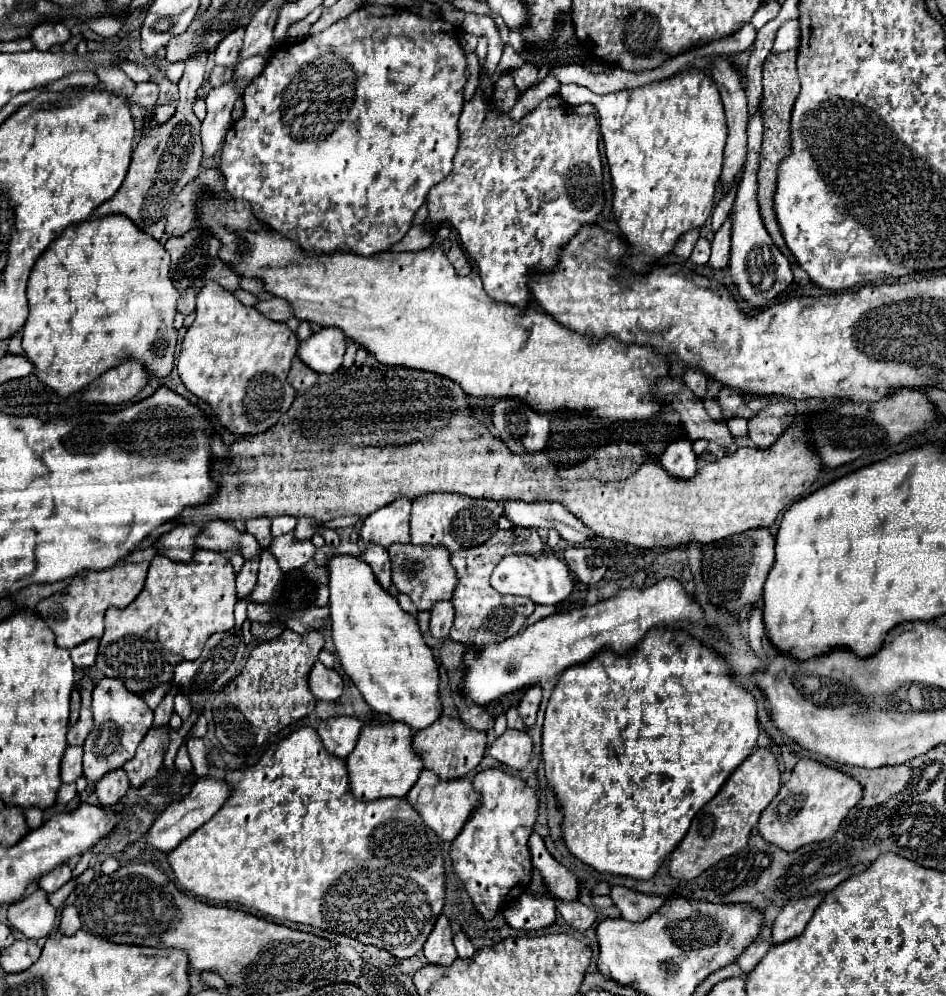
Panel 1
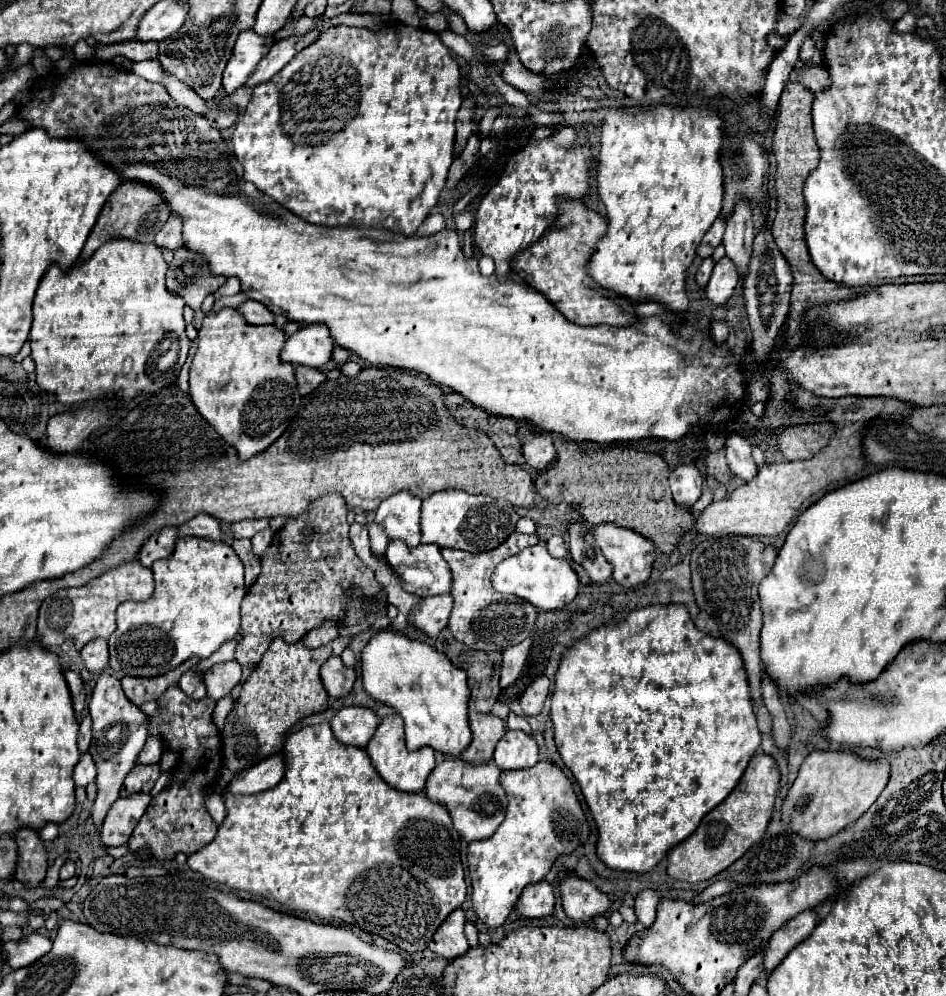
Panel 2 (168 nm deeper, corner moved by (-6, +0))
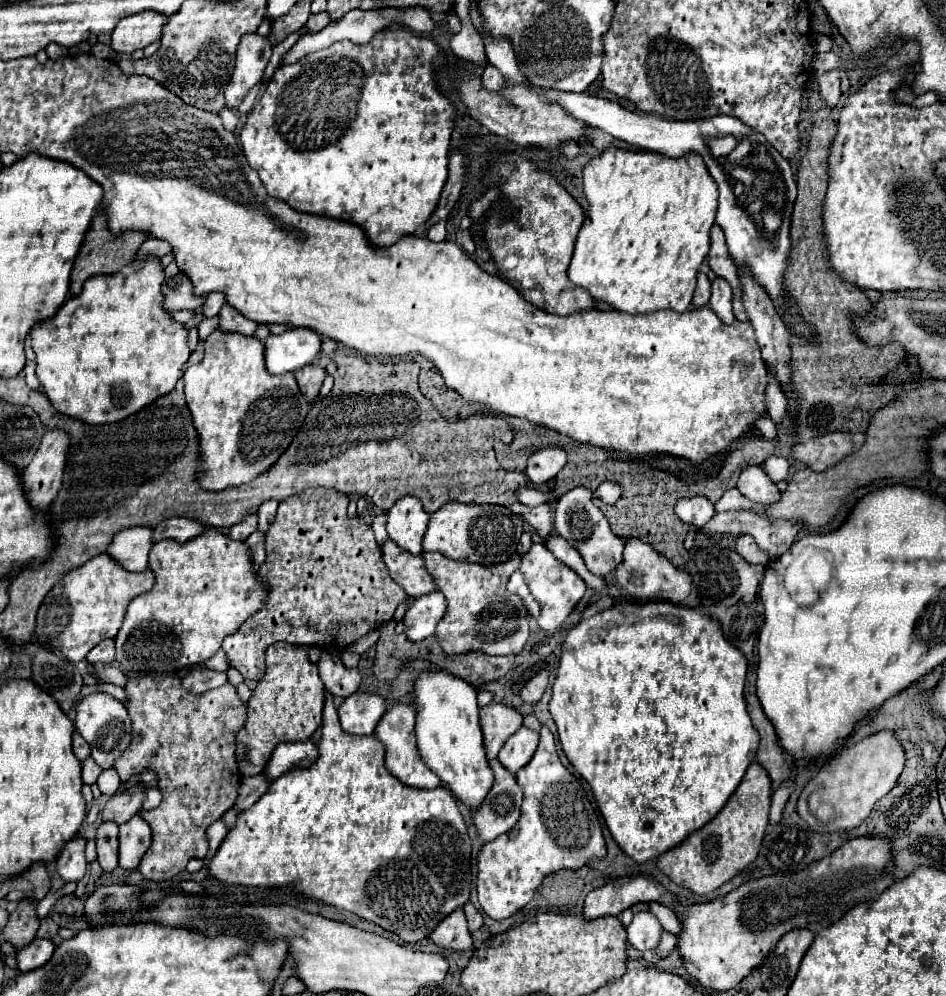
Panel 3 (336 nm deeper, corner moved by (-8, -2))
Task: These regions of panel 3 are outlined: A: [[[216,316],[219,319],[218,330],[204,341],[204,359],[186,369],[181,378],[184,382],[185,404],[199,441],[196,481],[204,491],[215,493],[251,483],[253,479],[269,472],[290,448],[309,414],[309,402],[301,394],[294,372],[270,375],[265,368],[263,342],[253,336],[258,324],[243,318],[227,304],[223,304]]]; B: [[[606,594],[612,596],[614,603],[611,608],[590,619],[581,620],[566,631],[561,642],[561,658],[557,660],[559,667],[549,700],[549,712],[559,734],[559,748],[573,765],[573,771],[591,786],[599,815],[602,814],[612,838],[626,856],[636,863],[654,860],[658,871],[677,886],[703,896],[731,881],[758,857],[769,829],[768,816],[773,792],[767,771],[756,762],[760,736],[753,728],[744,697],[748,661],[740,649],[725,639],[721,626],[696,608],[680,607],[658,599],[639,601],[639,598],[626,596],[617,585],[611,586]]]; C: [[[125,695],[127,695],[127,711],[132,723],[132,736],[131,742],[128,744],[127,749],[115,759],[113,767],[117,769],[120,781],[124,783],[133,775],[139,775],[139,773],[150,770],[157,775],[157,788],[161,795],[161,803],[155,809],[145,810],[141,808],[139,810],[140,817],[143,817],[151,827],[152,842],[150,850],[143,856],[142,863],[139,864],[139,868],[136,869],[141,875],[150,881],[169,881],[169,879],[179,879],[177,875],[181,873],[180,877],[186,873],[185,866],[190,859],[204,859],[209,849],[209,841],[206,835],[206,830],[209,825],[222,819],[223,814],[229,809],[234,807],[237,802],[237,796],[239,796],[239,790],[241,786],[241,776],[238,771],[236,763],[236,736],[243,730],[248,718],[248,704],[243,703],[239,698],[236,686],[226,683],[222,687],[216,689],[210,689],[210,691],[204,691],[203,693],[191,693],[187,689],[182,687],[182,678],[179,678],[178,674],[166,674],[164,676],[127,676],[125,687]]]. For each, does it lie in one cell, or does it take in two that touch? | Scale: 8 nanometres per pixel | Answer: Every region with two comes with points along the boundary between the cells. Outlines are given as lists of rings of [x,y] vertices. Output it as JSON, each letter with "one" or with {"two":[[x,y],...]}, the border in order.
{"A":{"two":[[218,330],[224,333],[240,333],[252,336]]},"B":{"two":[[755,760],[746,768],[741,780],[712,819],[654,860]]},"C":"one"}

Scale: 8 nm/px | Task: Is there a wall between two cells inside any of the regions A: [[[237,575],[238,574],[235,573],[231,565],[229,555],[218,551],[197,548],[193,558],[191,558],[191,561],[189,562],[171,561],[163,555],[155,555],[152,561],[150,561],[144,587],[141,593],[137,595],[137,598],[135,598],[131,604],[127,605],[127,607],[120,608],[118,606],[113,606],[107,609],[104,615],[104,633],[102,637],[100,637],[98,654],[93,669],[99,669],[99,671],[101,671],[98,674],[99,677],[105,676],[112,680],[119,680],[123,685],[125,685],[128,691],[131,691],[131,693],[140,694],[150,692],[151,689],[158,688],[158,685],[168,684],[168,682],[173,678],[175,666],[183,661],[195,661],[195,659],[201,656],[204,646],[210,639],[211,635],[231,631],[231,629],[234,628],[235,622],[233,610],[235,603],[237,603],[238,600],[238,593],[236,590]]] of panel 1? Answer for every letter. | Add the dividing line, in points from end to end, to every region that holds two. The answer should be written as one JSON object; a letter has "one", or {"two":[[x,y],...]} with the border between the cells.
{"A":"one"}

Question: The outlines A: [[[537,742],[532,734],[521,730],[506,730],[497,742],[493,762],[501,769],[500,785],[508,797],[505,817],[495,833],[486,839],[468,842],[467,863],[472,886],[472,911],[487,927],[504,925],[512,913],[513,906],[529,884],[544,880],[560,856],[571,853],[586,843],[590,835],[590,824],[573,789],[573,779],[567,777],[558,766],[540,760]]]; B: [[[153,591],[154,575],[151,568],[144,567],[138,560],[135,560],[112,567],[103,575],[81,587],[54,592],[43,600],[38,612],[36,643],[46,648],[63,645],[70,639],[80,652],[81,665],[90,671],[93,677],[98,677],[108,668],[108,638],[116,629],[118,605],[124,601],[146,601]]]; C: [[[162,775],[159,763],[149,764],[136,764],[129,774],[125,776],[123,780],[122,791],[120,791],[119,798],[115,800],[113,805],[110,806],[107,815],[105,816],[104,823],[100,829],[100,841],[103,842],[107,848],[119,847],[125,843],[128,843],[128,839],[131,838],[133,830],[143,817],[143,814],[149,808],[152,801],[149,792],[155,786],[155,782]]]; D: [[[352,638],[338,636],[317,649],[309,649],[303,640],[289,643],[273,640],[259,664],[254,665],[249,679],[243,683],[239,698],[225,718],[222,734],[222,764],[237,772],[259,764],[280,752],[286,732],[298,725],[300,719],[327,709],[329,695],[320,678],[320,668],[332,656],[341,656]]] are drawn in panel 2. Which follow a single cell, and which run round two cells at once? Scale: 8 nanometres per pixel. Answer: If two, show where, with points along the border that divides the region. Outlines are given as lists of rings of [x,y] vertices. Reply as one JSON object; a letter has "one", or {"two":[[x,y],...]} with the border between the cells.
{"A":{"two":[[540,760],[524,768],[502,770]]},"B":{"two":[[107,639],[97,637],[90,640],[79,651]]},"C":{"two":[[120,794],[136,791],[148,794]]},"D":"one"}

